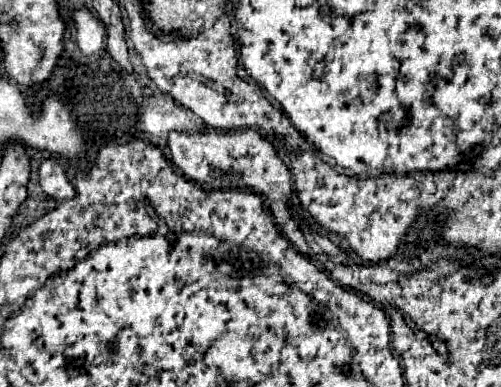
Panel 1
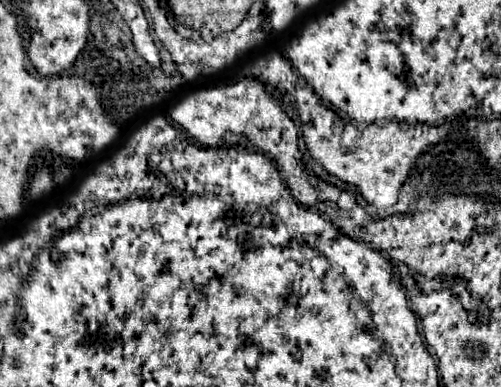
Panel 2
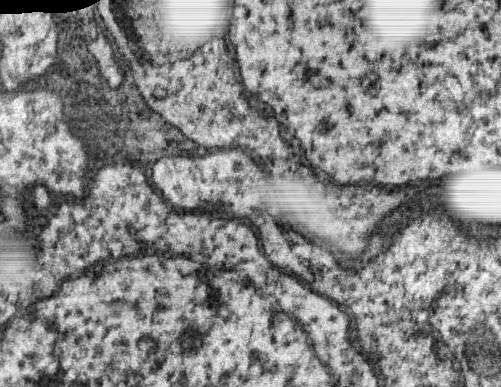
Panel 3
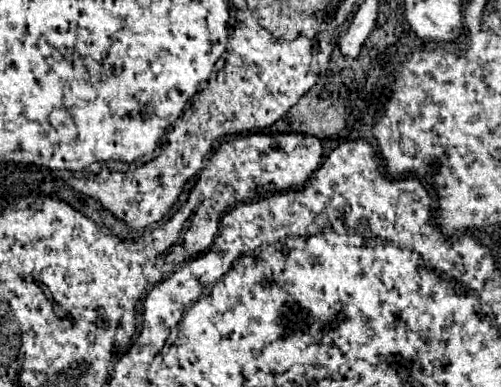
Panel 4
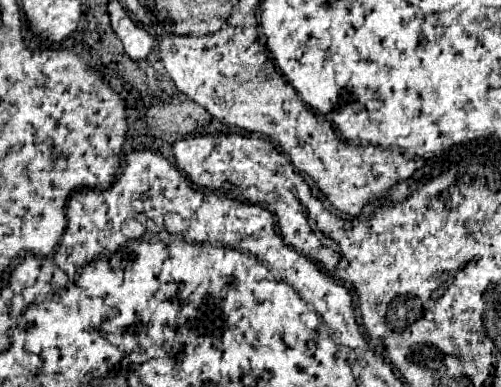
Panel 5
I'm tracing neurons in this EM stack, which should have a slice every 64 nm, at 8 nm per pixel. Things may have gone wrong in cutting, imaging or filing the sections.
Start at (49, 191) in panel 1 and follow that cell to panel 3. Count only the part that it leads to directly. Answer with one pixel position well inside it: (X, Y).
(40, 197)

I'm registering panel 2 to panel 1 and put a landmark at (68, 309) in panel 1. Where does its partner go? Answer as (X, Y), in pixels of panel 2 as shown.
(78, 274)

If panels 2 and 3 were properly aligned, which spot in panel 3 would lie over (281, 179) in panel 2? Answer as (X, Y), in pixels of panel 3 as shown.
(255, 240)

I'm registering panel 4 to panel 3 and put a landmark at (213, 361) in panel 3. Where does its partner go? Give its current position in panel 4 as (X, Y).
(272, 341)

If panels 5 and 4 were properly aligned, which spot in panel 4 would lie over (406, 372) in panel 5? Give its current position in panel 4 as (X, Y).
(99, 382)

